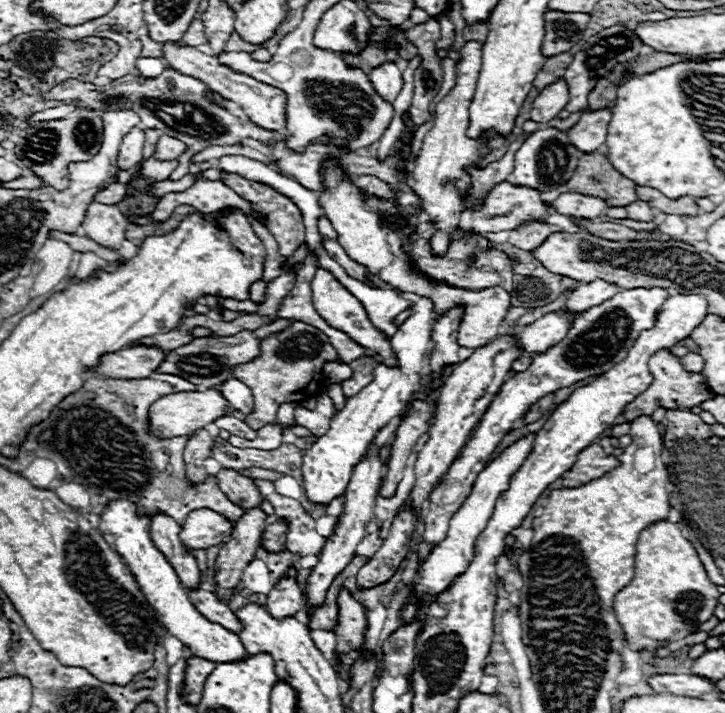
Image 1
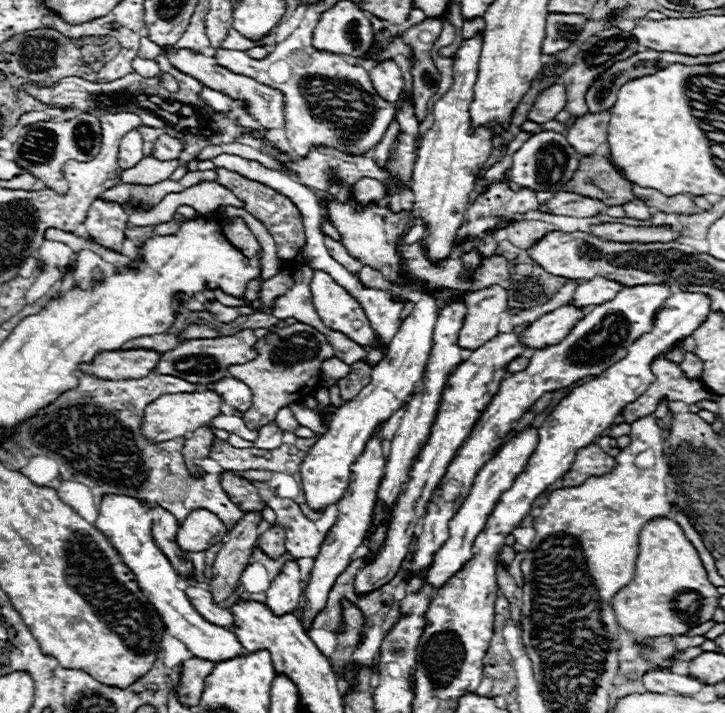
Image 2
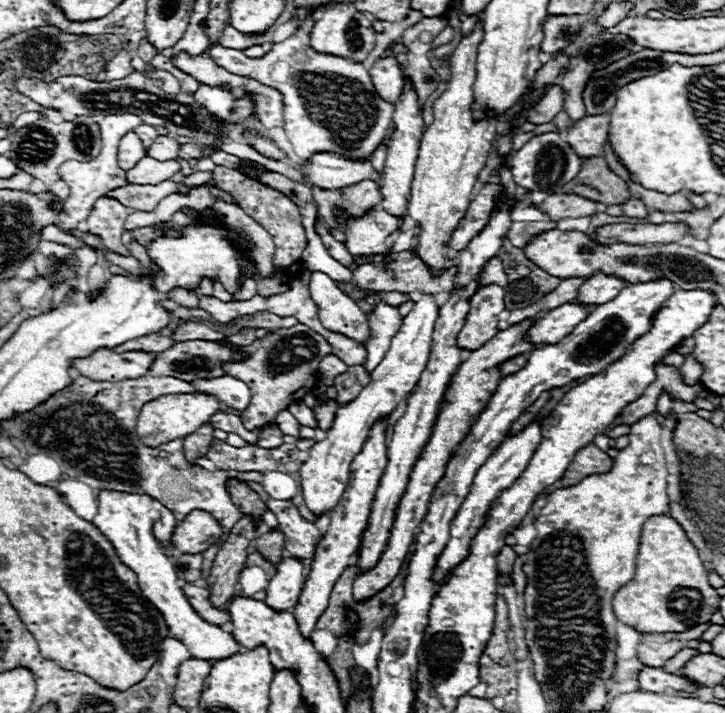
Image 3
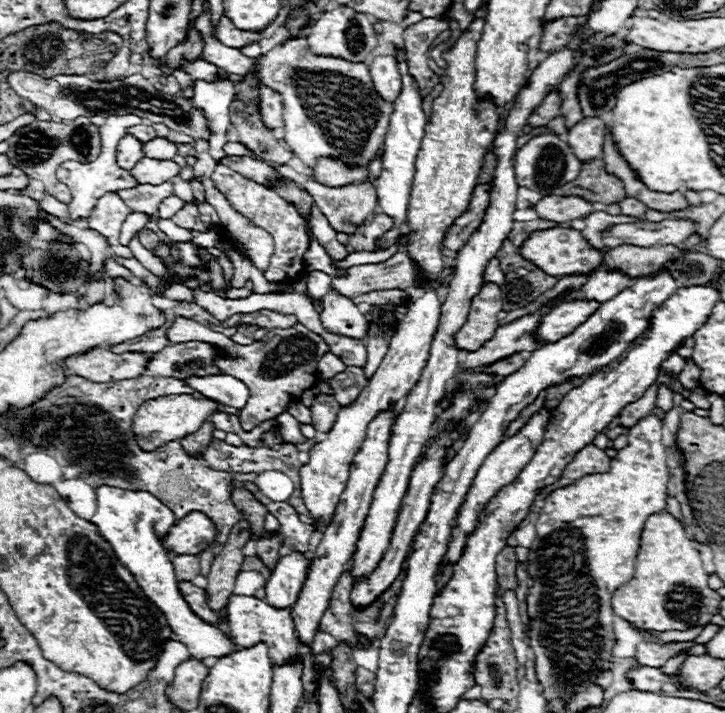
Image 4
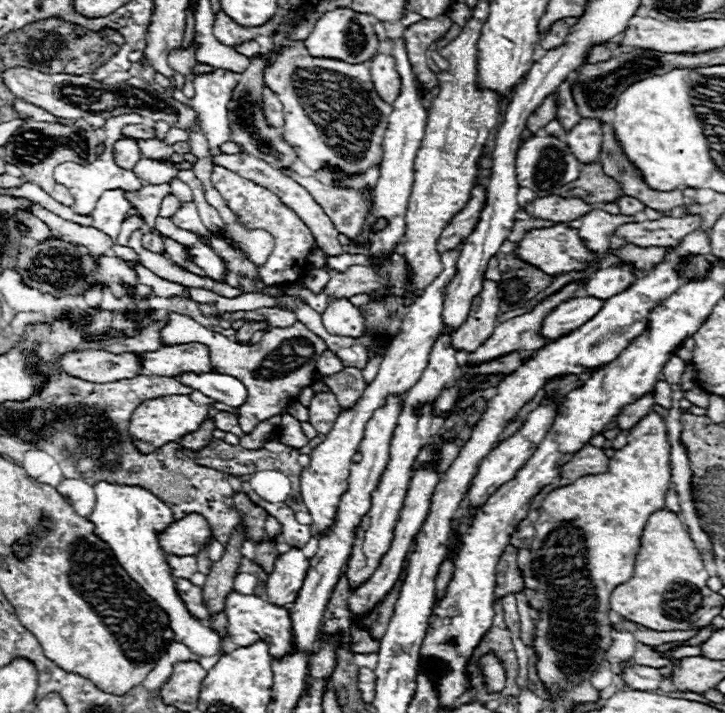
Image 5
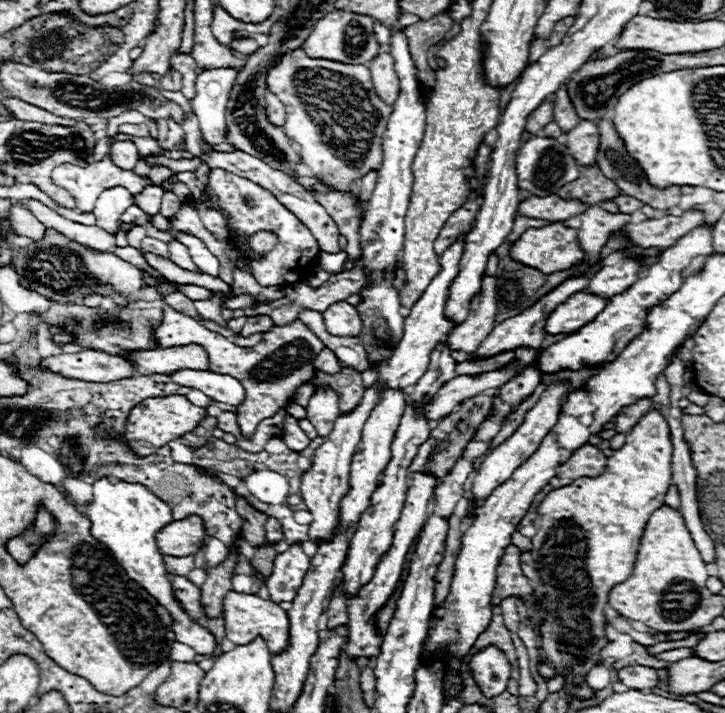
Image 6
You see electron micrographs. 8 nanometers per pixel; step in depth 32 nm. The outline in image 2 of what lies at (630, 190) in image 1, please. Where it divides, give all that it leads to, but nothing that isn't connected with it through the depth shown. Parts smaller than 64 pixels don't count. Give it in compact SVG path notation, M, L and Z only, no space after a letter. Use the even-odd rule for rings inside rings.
M582 156L574 178L564 186L568 192L602 198L606 206L624 206L634 200L632 182L620 176L606 156Z

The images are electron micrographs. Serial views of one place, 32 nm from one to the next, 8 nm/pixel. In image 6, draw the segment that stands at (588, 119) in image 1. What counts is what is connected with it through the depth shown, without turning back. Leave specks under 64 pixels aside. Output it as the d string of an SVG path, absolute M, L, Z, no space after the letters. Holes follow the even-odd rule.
M582 120L576 128L566 134L566 146L570 146L570 154L574 154L580 166L590 166L596 162L600 132L594 120Z

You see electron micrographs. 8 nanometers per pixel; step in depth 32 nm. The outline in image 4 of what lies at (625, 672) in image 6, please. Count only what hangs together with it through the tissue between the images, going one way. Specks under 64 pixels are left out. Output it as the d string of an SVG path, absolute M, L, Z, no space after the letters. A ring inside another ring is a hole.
M640 666L632 670L628 678L634 682L638 690L644 690L644 692L662 692L664 684L672 684L680 688L680 682L676 676L668 676L660 672L660 668L650 668L650 666Z

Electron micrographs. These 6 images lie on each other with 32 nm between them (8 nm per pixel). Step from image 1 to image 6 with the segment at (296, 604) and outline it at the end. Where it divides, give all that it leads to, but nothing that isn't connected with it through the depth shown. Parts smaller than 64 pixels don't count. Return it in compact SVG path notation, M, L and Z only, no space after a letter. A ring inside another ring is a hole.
M294 544L286 552L278 554L274 562L274 570L266 580L270 600L274 604L292 602L298 588L302 586L308 568L310 568L310 558L302 552L300 544Z

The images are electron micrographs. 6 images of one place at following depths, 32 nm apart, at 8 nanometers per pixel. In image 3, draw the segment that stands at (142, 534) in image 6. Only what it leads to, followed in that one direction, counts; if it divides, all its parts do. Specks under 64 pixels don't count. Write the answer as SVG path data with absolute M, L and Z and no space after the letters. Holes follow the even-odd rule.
M106 490L98 502L98 514L94 518L94 526L100 532L104 530L106 538L110 538L110 544L114 546L122 564L128 566L138 576L140 590L162 612L162 618L166 620L170 636L186 644L186 648L192 652L194 658L222 660L242 652L242 646L234 640L230 632L224 632L220 626L208 624L204 618L200 618L190 606L188 598L184 596L182 580L176 576L176 568L170 560L176 552L172 544L172 534L178 526L178 520L170 510L148 496ZM152 526L154 526L154 534L152 534ZM164 550L166 554L170 554L170 558L164 554Z

